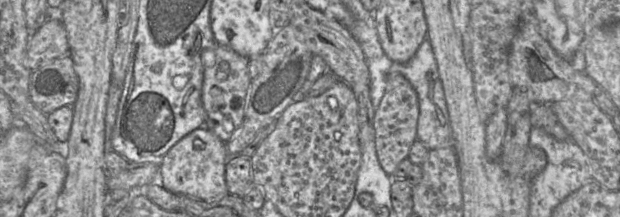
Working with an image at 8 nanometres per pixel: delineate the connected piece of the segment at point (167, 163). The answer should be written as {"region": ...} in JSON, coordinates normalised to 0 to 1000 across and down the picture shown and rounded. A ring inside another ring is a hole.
{"region":[[[321,585],[294,641],[256,737],[256,843],[268,876],[290,903],[350,926],[368,889],[363,760],[369,728],[363,659],[334,585]]]}

